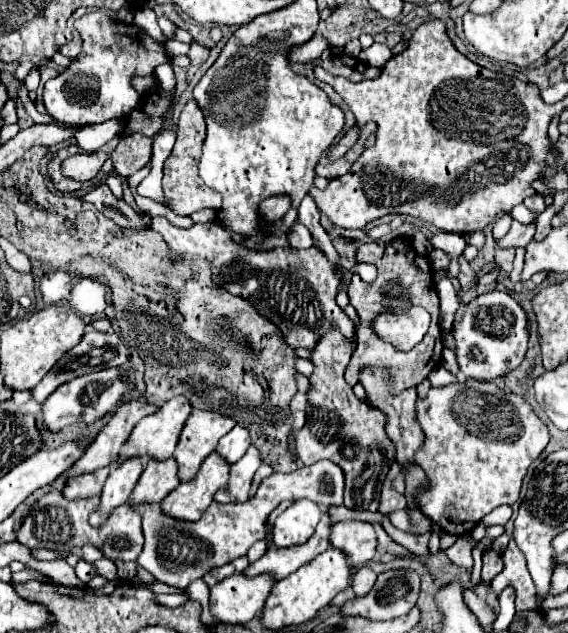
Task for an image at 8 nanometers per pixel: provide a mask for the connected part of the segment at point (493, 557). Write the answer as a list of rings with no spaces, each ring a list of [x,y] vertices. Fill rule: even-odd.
[[[493,549],[488,550],[482,557],[482,581],[484,583],[490,583],[502,571],[503,567],[504,564],[500,554]]]

